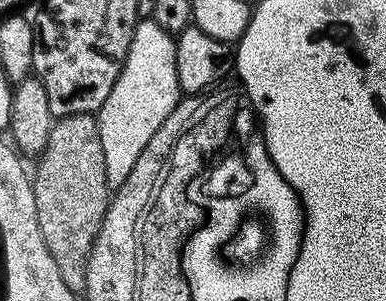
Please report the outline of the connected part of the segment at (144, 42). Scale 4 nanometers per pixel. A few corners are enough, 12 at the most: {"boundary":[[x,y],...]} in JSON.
{"boundary":[[135,25],[97,114],[112,189],[181,93],[175,37]]}

